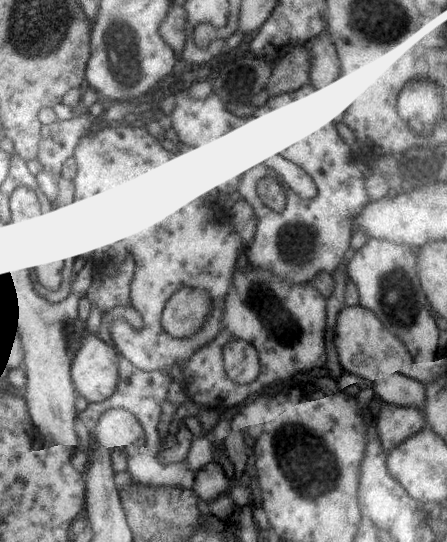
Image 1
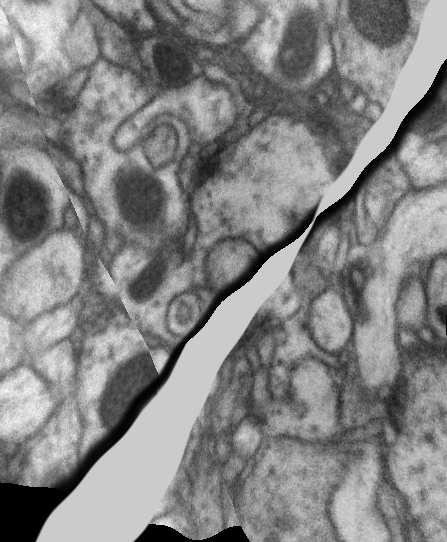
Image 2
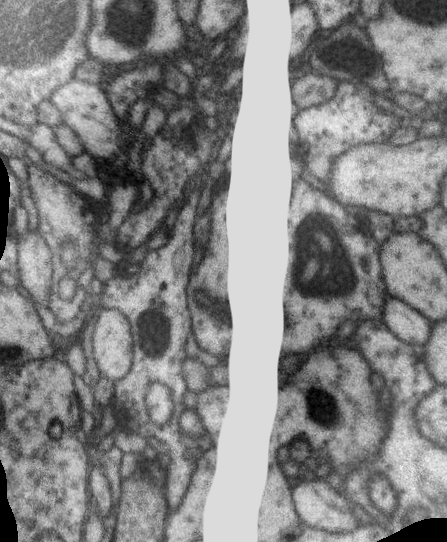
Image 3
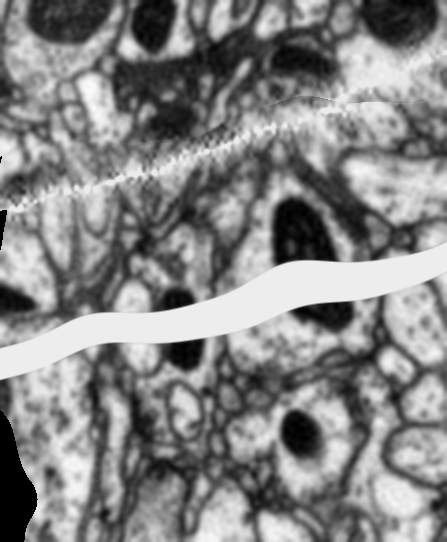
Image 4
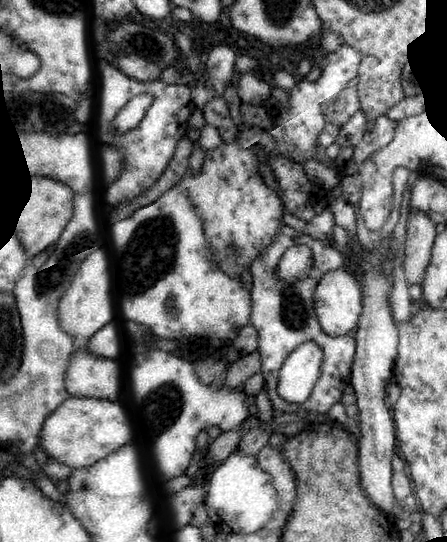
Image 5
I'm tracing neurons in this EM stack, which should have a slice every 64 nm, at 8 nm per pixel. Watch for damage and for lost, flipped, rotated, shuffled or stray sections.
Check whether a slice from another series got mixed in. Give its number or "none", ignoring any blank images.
none

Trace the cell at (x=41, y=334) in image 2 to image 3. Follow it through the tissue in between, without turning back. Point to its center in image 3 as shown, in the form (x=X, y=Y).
(x=410, y=326)

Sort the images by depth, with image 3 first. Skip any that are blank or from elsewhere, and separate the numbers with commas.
3, 4, 5, 1, 2

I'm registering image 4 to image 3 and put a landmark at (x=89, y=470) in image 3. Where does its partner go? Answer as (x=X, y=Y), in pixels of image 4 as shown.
(x=97, y=470)

